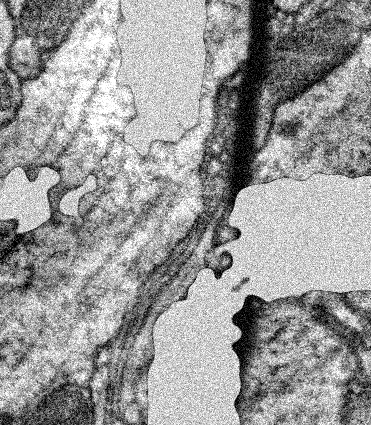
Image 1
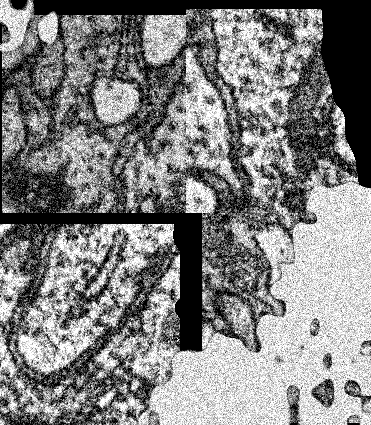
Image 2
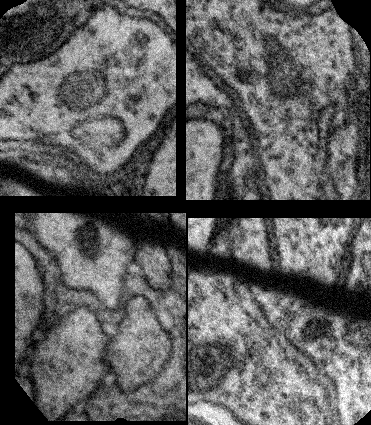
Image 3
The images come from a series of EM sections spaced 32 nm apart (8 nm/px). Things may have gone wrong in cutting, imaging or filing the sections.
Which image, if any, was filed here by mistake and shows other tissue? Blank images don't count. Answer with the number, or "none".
1

